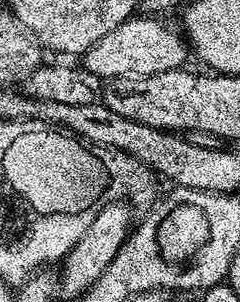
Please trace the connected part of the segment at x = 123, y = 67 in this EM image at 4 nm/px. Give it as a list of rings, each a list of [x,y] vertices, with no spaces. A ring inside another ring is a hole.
[[[132,16],[126,18],[113,32],[101,36],[93,48],[81,55],[82,69],[93,72],[100,80],[109,78],[140,78],[157,72],[180,69],[189,58],[189,46],[184,35],[162,17]]]

